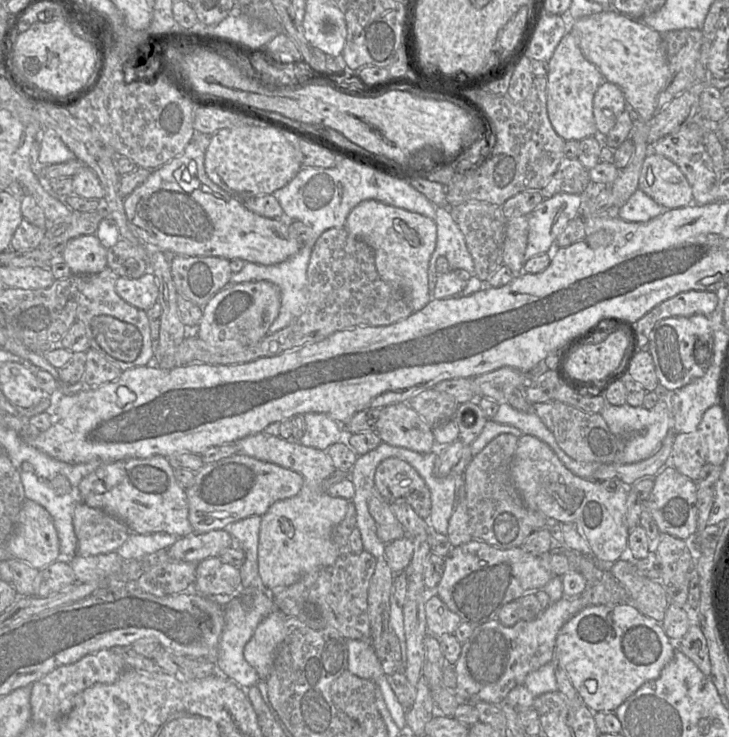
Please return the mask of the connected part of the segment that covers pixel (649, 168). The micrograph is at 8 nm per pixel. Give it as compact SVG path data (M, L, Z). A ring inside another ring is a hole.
M654 152L642 164L638 187L666 210L693 203L692 188L679 167Z

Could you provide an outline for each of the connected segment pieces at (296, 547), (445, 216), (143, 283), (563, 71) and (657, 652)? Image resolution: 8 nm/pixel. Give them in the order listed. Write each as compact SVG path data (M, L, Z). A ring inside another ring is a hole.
M263 432L245 437L235 444L238 449L237 454L276 464L299 473L303 478L302 488L295 496L274 502L266 513L261 516L258 542L258 573L263 588L271 591L286 587L295 583L307 573L320 567L332 565L339 555L338 549L332 541L332 531L345 517L350 501L341 497L332 497L324 489L324 480L336 470L327 452L300 443L290 442L279 436L267 435Z
M436 207L435 224L436 246L428 265L428 288L431 298L438 277L436 261L439 257L447 259L450 270L464 269L472 276L475 275L473 259L467 249L464 235L452 217L450 207Z
M148 271L138 279L118 277L116 293L128 304L146 311L158 299L158 284L152 272Z
M567 32L561 39L548 66L547 113L556 133L565 141L581 141L598 135L593 115L593 98L606 80L598 68L584 57L572 32Z
M631 602L584 608L564 624L555 644L555 658L593 713L615 713L645 682L659 677L674 652L661 622L644 615Z

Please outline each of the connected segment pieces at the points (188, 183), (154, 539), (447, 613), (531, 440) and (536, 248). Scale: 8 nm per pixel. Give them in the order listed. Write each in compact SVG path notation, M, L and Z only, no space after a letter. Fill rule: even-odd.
M195 133L192 140L188 143L181 154L166 164L152 170L148 178L140 186L134 189L132 193L124 198L124 210L129 222L129 226L134 234L139 238L139 241L144 244L145 247L161 250L167 253L169 256L214 256L228 260L241 259L245 262L251 262L265 266L281 263L295 255L300 250L301 245L295 238L292 238L289 235L288 226L293 220L288 219L285 216L278 219L269 219L259 216L248 210L245 207L243 201L231 196L208 178L204 169L204 156L209 143L209 135Z
M131 533L125 543L116 550L123 560L142 559L173 545L179 537L167 533Z
M434 595L425 604L427 634L441 638L443 635L454 634L462 622L438 595Z
M525 434L518 438L511 474L524 504L530 510L540 512L547 518L556 519L563 524L576 525L588 541L592 556L604 570L609 570L609 566L628 548L628 487L604 487L595 480L574 475L545 442Z
M559 193L544 199L528 217L528 240L524 262L537 255L552 253L557 237L580 214L583 195Z

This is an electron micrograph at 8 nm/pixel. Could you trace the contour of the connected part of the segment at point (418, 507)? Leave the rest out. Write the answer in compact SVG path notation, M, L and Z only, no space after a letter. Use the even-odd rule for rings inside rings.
M396 457L383 460L377 467L374 475L376 490L389 502L404 501L421 518L427 520L431 513L431 494L423 478L406 461Z

